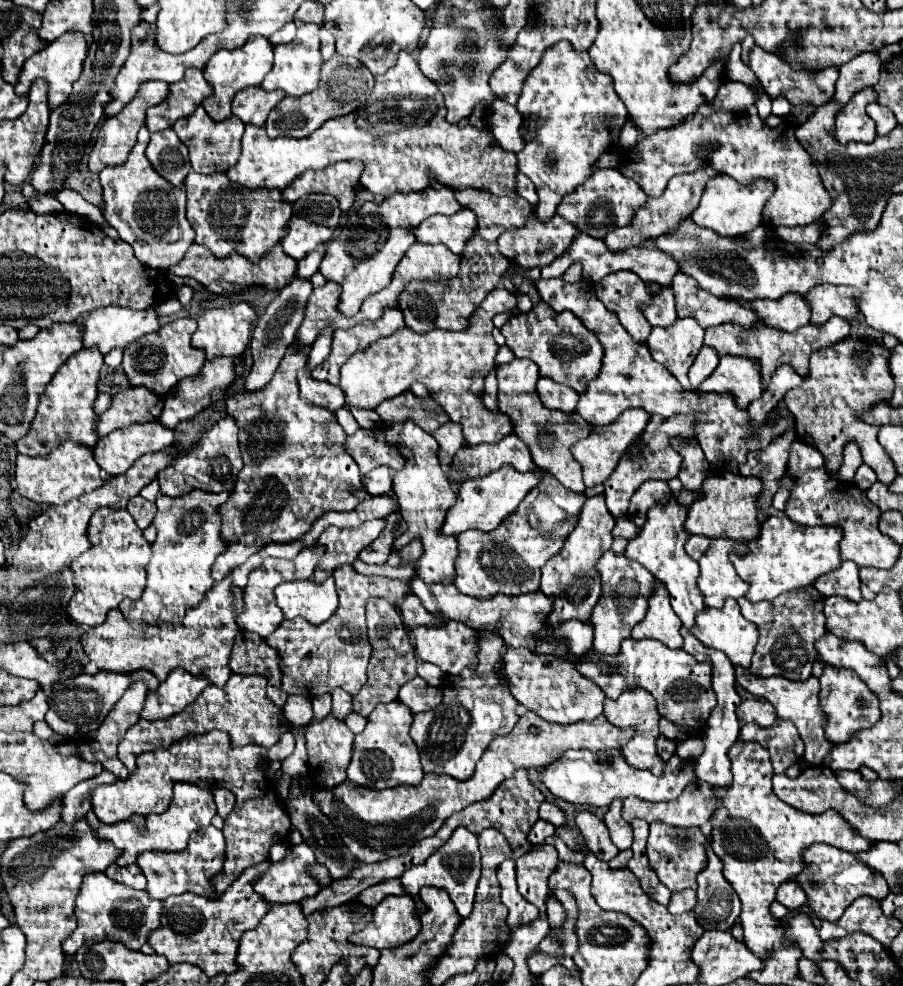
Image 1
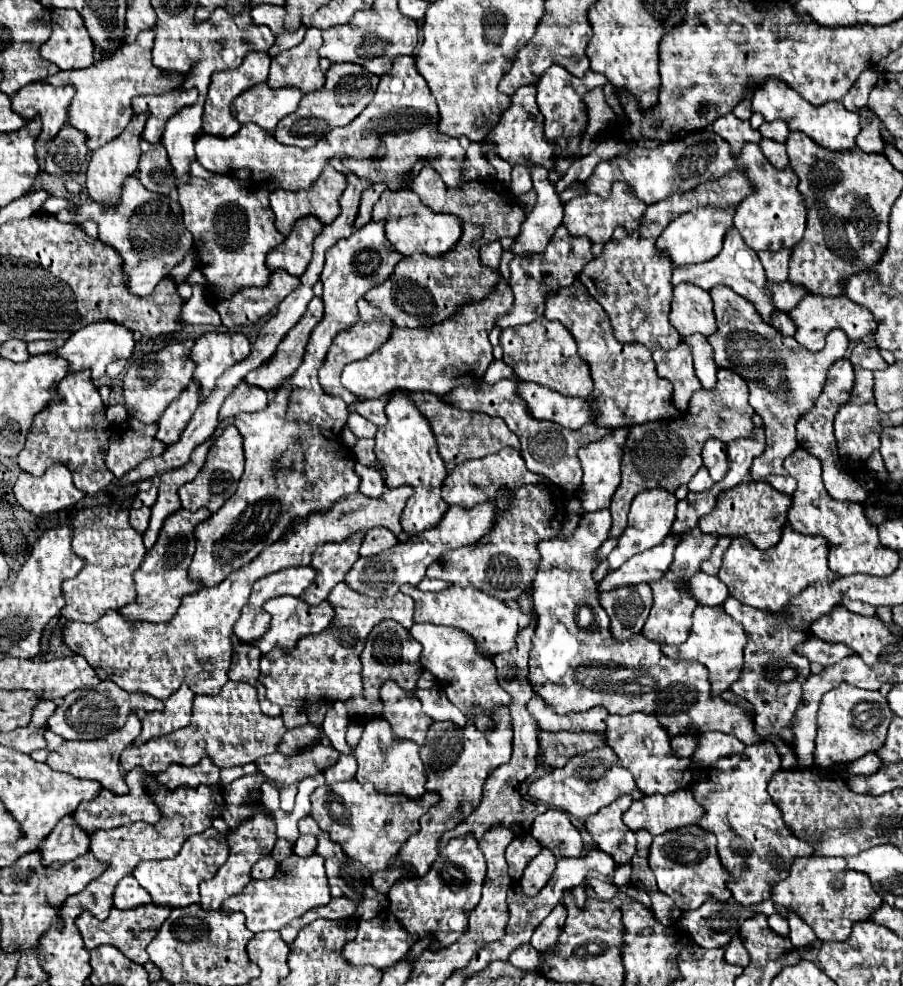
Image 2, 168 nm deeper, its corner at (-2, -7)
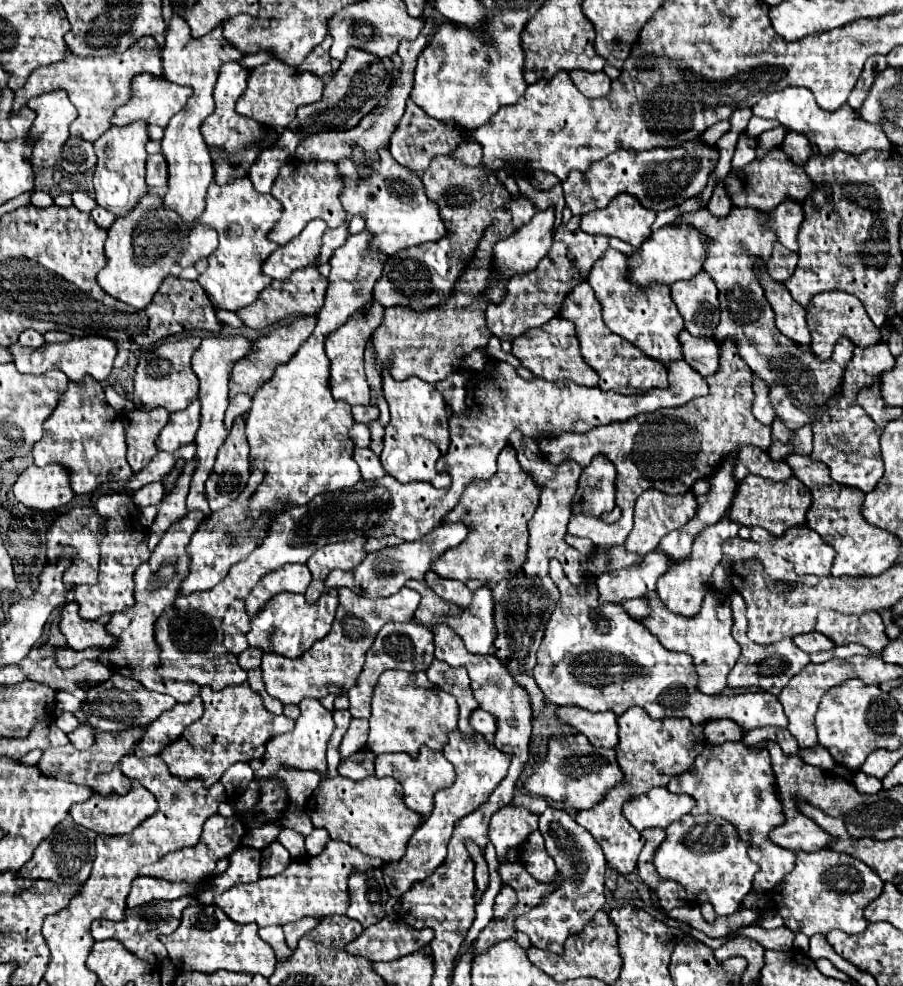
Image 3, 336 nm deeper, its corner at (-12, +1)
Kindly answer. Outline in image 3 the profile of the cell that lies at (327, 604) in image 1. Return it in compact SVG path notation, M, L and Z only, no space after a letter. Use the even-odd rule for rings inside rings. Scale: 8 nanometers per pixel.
M281 593L275 595L263 611L251 619L251 631L247 633L251 647L261 647L265 653L275 651L285 657L301 657L315 641L323 639L331 631L331 623L335 619L337 595L325 593L317 603L307 603L303 595L297 593Z

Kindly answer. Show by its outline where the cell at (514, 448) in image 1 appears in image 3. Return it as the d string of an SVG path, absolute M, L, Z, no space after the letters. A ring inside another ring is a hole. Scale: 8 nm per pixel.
M507 445L499 453L499 469L495 477L483 481L483 479L473 479L461 499L459 499L459 515L455 517L455 509L443 519L443 521L463 521L469 525L471 533L469 537L445 551L437 563L433 563L433 571L439 577L445 579L457 579L457 581L467 581L467 579L479 579L479 581L489 581L489 583L499 583L503 579L515 577L515 573L525 565L527 561L527 543L529 543L529 527L527 523L531 521L537 505L539 505L539 495L541 495L541 485L533 479L531 473L523 471L523 467L517 461L517 451Z

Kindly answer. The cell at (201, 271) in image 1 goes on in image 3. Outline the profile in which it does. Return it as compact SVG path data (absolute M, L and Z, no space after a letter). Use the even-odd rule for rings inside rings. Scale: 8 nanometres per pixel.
M305 267L305 269L293 271L291 277L285 281L279 281L279 283L273 281L269 287L265 287L257 295L253 305L249 305L247 309L239 309L235 313L247 327L265 329L265 327L281 321L283 317L287 317L291 313L301 313L301 315L317 313L321 309L321 303L325 297L325 287L327 287L327 279L323 279L315 267Z

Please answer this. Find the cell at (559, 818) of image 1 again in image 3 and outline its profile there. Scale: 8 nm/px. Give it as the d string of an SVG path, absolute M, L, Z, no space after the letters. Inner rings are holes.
M547 807L545 813L539 817L539 831L545 839L545 847L549 855L553 855L555 859L555 865L563 881L537 907L521 915L515 927L517 931L523 931L525 935L529 935L533 947L561 953L567 935L581 931L581 927L585 927L585 923L593 919L593 915L605 905L603 877L607 871L607 861L603 857L599 843L593 839L593 835L563 809Z

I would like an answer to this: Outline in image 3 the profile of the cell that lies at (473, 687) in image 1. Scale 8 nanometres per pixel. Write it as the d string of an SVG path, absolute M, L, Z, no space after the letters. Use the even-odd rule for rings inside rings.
M481 733L467 735L459 743L455 743L453 737L449 735L449 743L445 745L443 755L447 757L449 763L453 763L457 777L455 777L453 785L437 791L435 807L433 807L429 819L409 839L407 853L397 863L383 865L383 879L393 897L403 895L415 881L429 877L443 863L443 859L447 855L447 843L451 839L455 823L461 817L473 813L491 795L493 787L497 787L497 783L507 775L507 767L509 767L509 753L499 751Z

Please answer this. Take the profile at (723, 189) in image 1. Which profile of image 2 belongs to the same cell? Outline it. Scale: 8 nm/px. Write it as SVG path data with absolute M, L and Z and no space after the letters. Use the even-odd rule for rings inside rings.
M697 207L695 211L689 211L689 213L681 215L681 217L677 217L675 221L671 221L667 225L667 229L659 235L655 247L657 247L657 251L667 253L675 267L709 261L721 251L725 231L733 229L733 215L735 215L735 209Z

